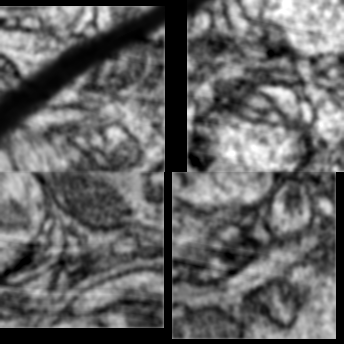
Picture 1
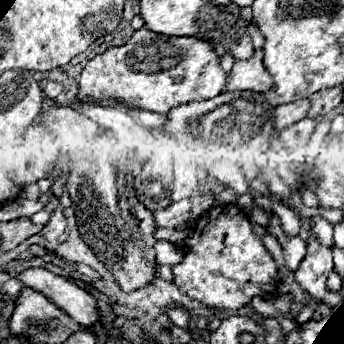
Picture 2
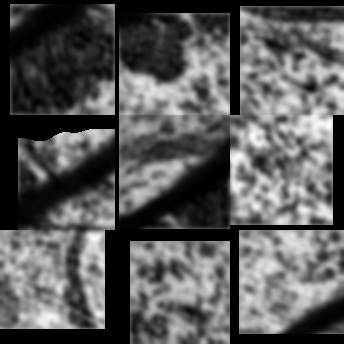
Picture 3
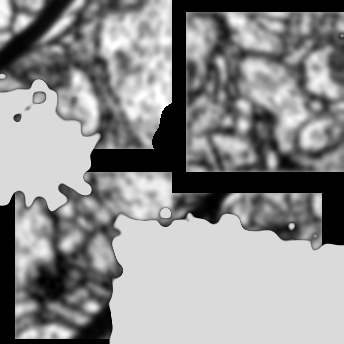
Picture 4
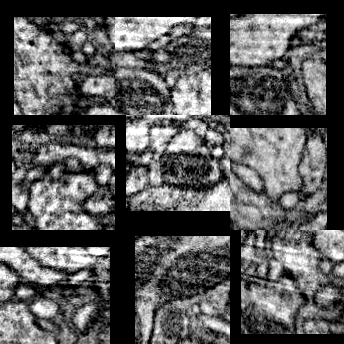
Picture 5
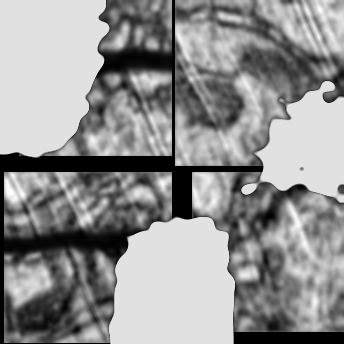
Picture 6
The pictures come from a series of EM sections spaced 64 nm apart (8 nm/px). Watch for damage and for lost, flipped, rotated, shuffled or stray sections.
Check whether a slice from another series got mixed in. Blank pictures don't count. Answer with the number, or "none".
3

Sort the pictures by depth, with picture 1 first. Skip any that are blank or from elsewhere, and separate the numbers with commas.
1, 2, 4, 5, 6

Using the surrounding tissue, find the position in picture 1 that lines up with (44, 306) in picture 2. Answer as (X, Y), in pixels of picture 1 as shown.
(135, 311)

